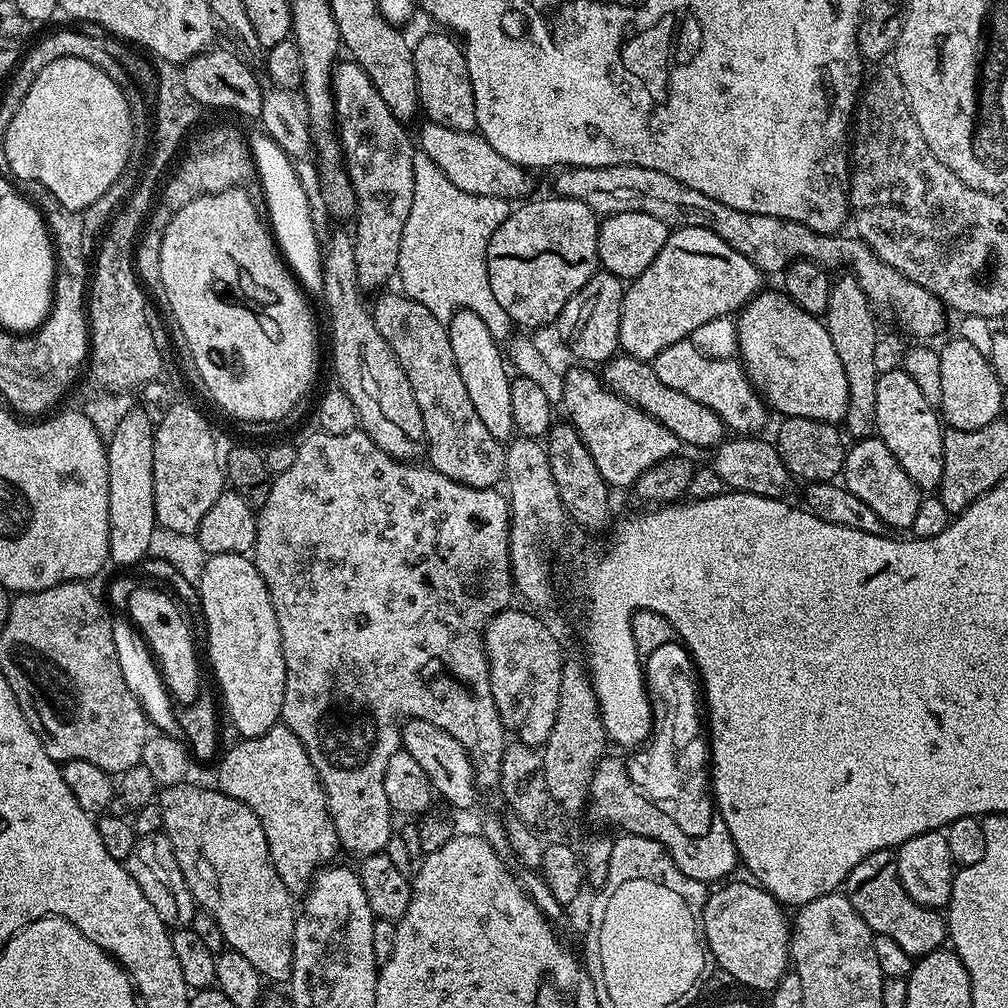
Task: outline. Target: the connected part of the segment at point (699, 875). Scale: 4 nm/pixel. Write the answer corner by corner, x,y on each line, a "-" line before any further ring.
605,758
600,761
599,766
596,768
596,773
592,775
592,791
590,793
590,812
592,808
592,816
594,819
597,820
598,823
602,824
600,826
607,826
609,829
615,830
614,828
620,828
616,830
623,830
627,835
629,836
641,836
642,838
650,838
651,840
658,841
659,844
664,845
664,849
667,850
669,854
672,855
673,862
678,866
678,870
682,870
682,874
686,874
690,878
694,878
695,880
702,880
705,882
711,882
711,880
720,880
723,881
725,878
723,876
728,876
731,874
732,871
735,870
735,868
738,868
738,857
736,855
736,847
734,846
734,842
730,838
730,830
726,830
726,822
724,820
721,820
719,818
716,818
713,822
713,824
710,826
710,830
707,830
706,834
703,834
701,837
691,837
688,834
684,834
682,832
681,827
678,826
678,824
674,821
673,818
669,816
669,814
666,814
665,811
660,810
658,806
656,805
655,801
648,801
647,798
639,791
639,789
636,788
634,782
631,781
631,776
628,773
628,765
625,763
623,759
620,760
611,760
611,758

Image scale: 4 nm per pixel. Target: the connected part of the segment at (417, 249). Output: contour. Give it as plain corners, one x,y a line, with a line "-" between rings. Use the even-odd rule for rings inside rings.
418,150
412,156
414,202
410,218
406,218
406,230
402,230
402,250
396,267
403,295
426,306
434,318
445,322
461,310
478,314
496,340
507,341
513,335
514,325
506,310
498,306
494,290
490,290
488,243
494,230
506,222
509,201
458,190
424,152

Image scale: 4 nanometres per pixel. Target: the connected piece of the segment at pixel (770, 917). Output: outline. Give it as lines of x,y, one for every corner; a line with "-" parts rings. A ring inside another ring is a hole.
725,883
720,886
725,888
705,899
702,940
717,969
748,988
767,993
790,968
790,920
784,917
780,901
755,883
747,883

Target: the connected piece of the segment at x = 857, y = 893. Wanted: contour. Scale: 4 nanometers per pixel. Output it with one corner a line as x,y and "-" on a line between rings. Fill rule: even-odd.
883,848
862,858
862,862
854,866
854,870
844,881
842,892
847,896
850,906
858,910
862,922
866,922
866,926
875,935
894,938
894,942
898,942
898,946
902,946
902,950
906,950
906,954
913,958
945,947
948,940
945,917
935,908
927,908
914,902
914,898
910,898
910,894
902,890
902,882
896,869
895,851

